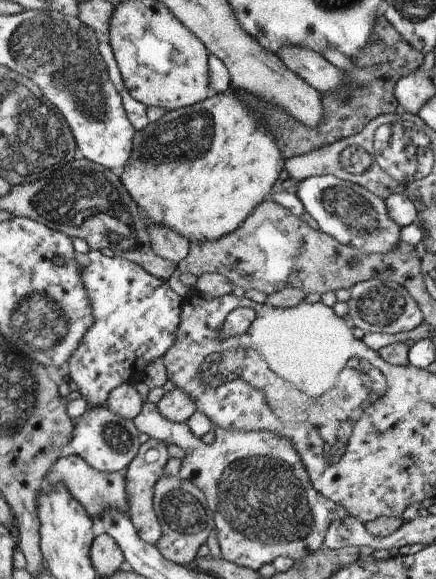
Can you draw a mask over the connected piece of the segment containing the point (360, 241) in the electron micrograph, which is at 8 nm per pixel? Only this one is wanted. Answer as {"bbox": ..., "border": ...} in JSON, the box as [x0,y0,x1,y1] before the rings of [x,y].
{"bbox":[295,175,401,255],"border":[[[335,175],[310,176],[309,178],[300,180],[295,194],[302,201],[305,211],[316,220],[320,230],[335,237],[340,243],[356,247],[362,253],[380,253],[380,255],[388,253],[388,251],[394,251],[396,247],[400,247],[401,227],[396,221],[390,219],[385,200],[380,199],[380,197],[368,191],[361,184],[340,179]]]}

